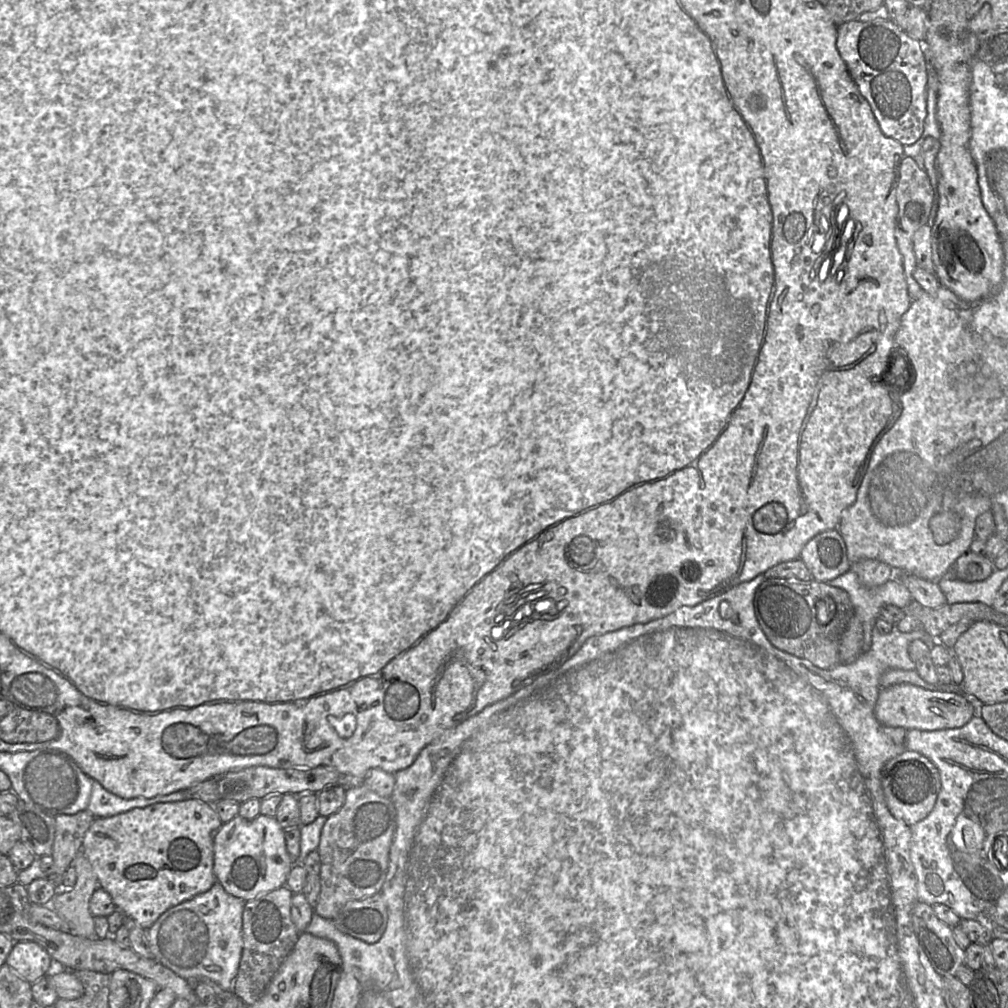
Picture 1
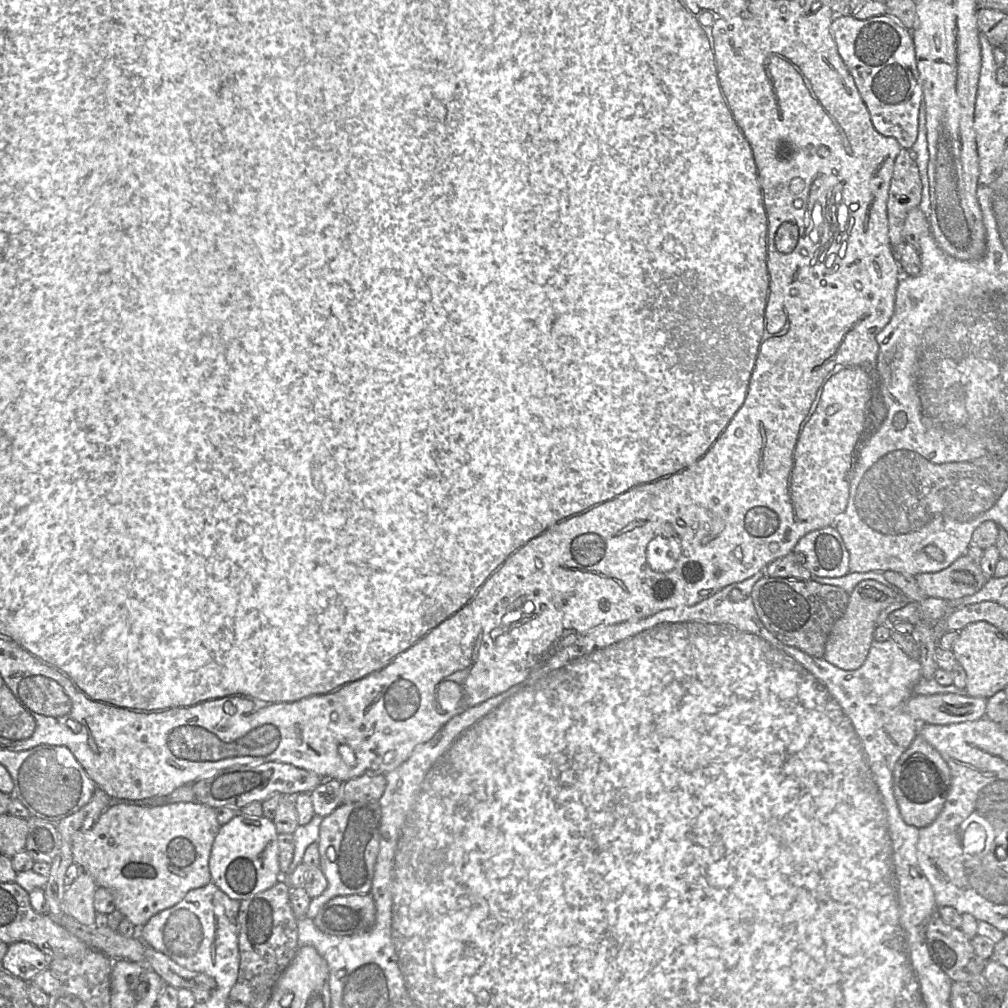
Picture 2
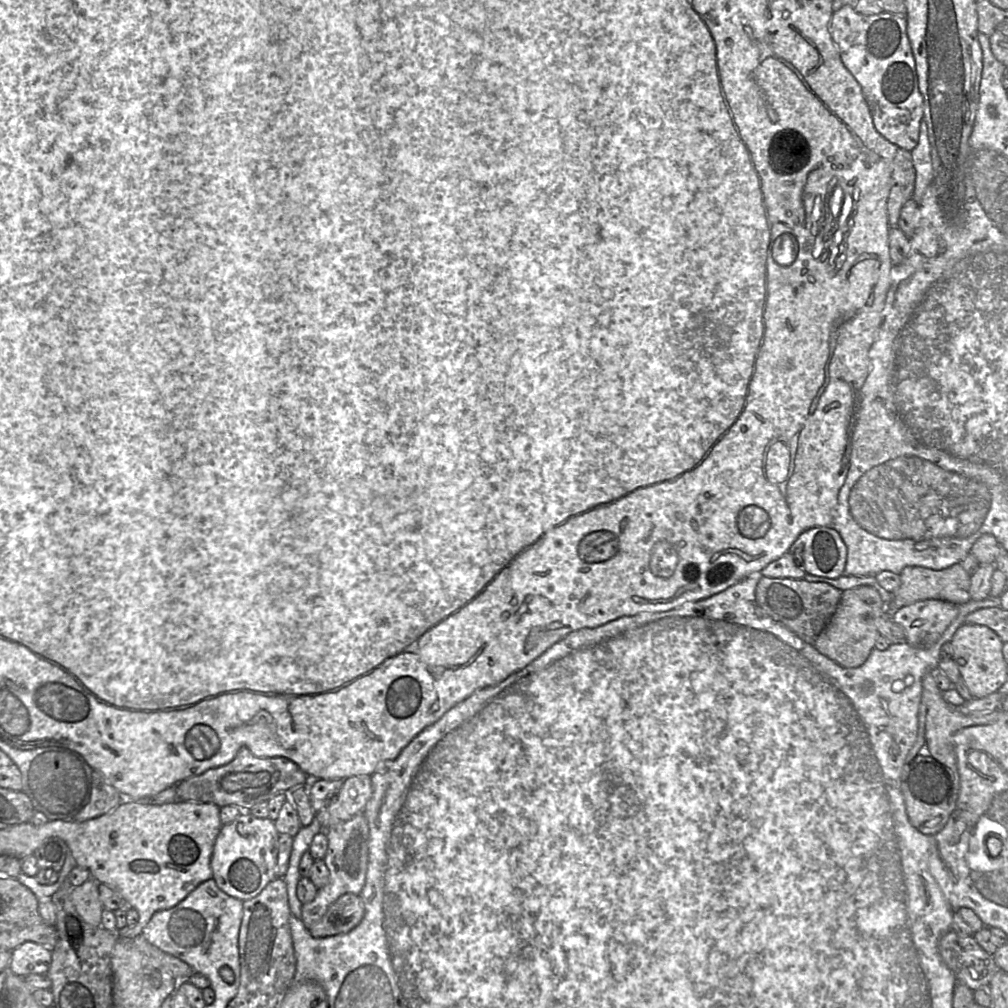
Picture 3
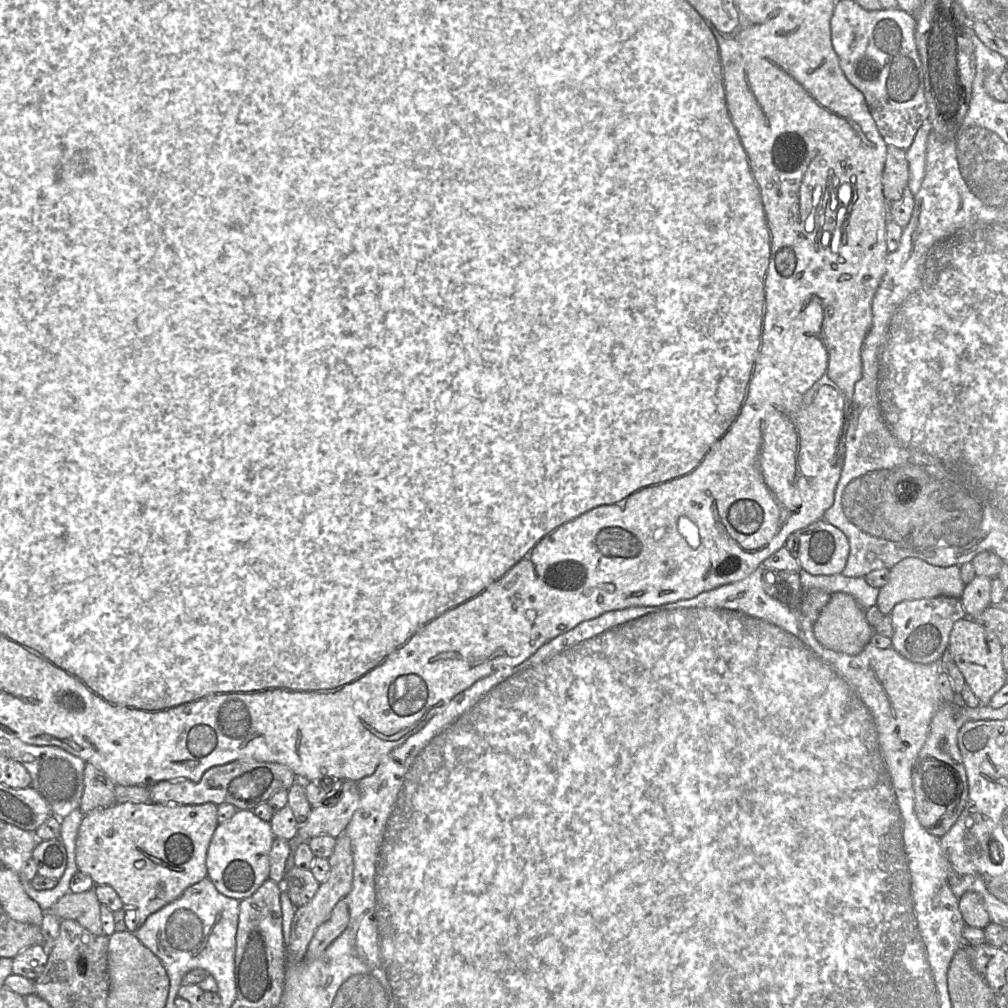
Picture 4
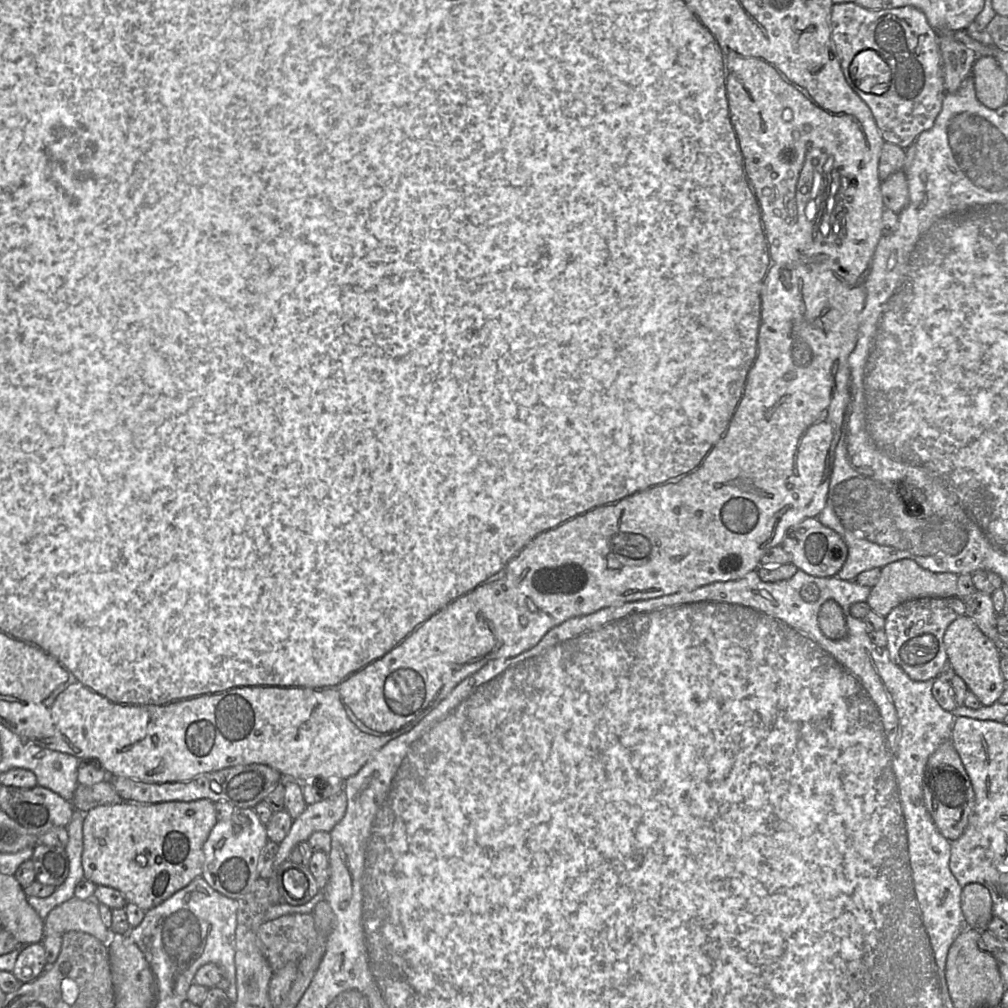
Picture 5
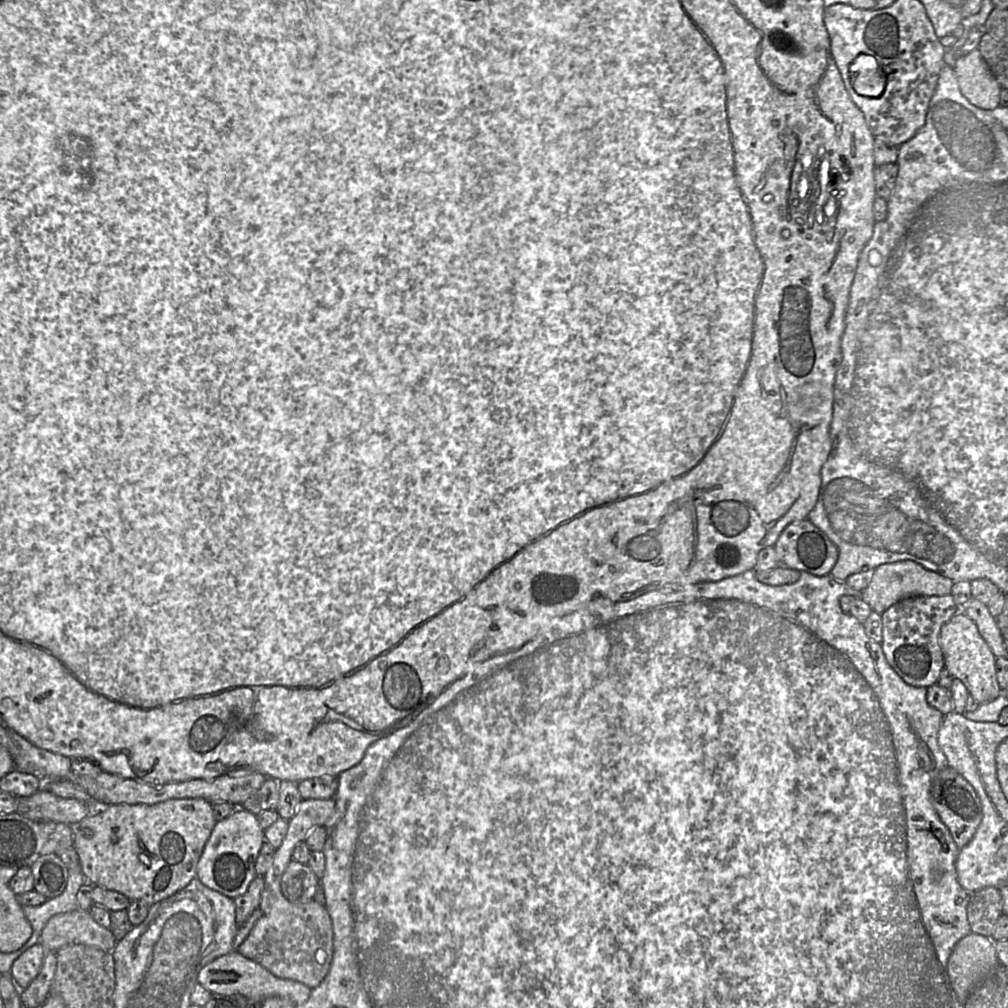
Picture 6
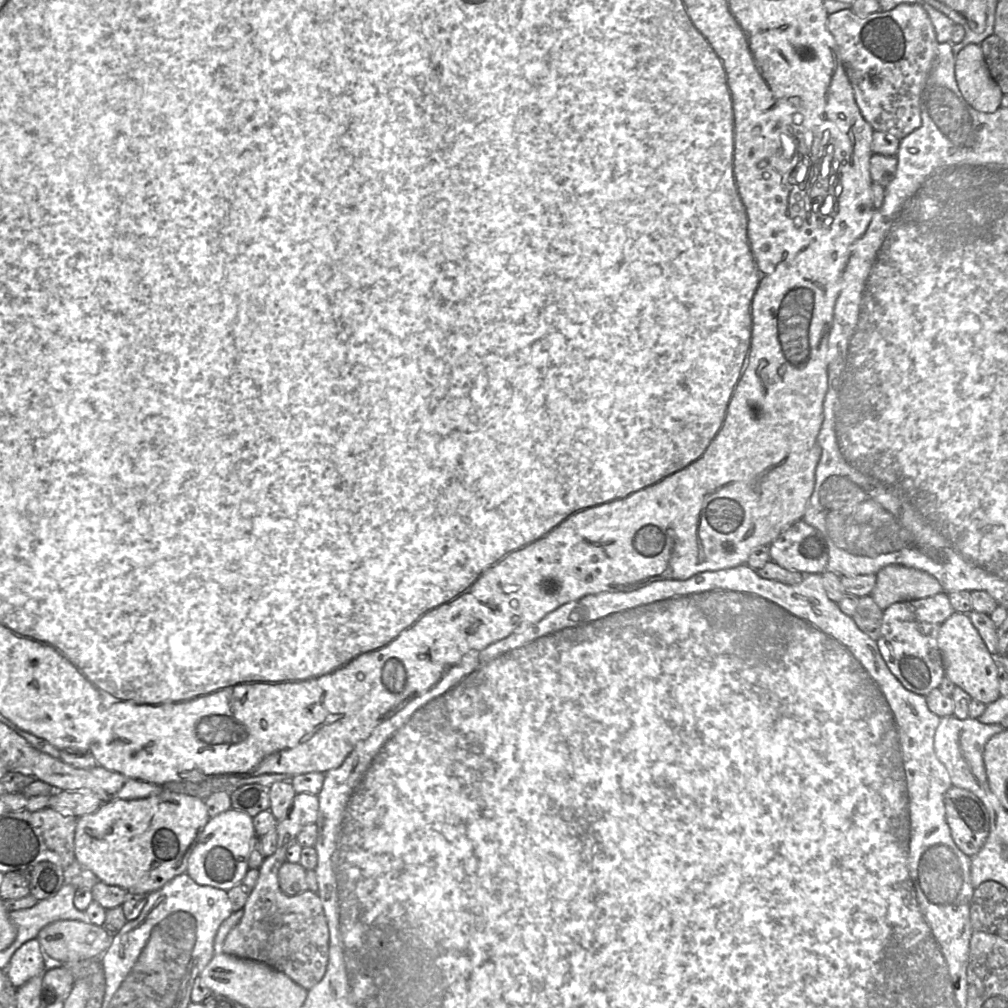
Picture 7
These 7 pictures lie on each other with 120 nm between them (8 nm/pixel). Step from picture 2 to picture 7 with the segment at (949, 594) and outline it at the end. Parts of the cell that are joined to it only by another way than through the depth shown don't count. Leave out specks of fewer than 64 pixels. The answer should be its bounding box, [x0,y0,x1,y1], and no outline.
[870,565,943,610]

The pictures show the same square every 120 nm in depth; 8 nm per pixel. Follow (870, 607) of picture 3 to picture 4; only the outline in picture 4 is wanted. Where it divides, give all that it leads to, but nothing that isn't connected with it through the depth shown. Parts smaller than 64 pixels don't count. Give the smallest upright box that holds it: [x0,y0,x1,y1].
[813,592,874,656]

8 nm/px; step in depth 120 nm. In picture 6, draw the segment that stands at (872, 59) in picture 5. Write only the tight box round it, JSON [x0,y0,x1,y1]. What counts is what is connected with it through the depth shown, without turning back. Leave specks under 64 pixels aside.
[850,55,887,97]

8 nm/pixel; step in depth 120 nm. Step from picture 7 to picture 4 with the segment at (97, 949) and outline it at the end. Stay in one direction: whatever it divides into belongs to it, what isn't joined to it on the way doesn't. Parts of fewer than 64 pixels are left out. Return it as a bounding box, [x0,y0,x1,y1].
[50,888,103,935]

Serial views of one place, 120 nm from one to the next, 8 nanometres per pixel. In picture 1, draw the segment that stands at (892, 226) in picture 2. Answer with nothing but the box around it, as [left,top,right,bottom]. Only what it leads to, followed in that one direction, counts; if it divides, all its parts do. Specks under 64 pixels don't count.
[895,155,934,300]

